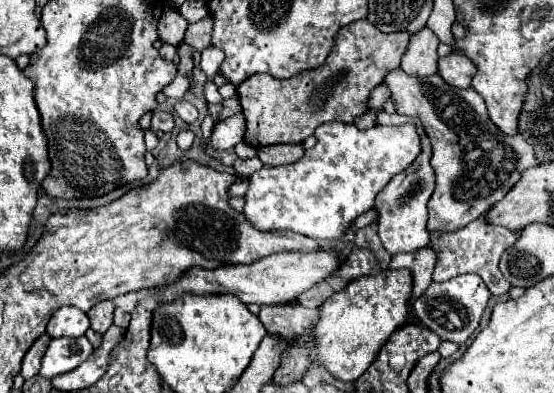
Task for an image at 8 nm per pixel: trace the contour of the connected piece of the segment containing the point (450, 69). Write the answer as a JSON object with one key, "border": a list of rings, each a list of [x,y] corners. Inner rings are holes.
{"border":[[[450,53],[438,59],[438,73],[448,85],[458,89],[468,89],[472,77],[476,75],[476,67],[466,55]]]}

